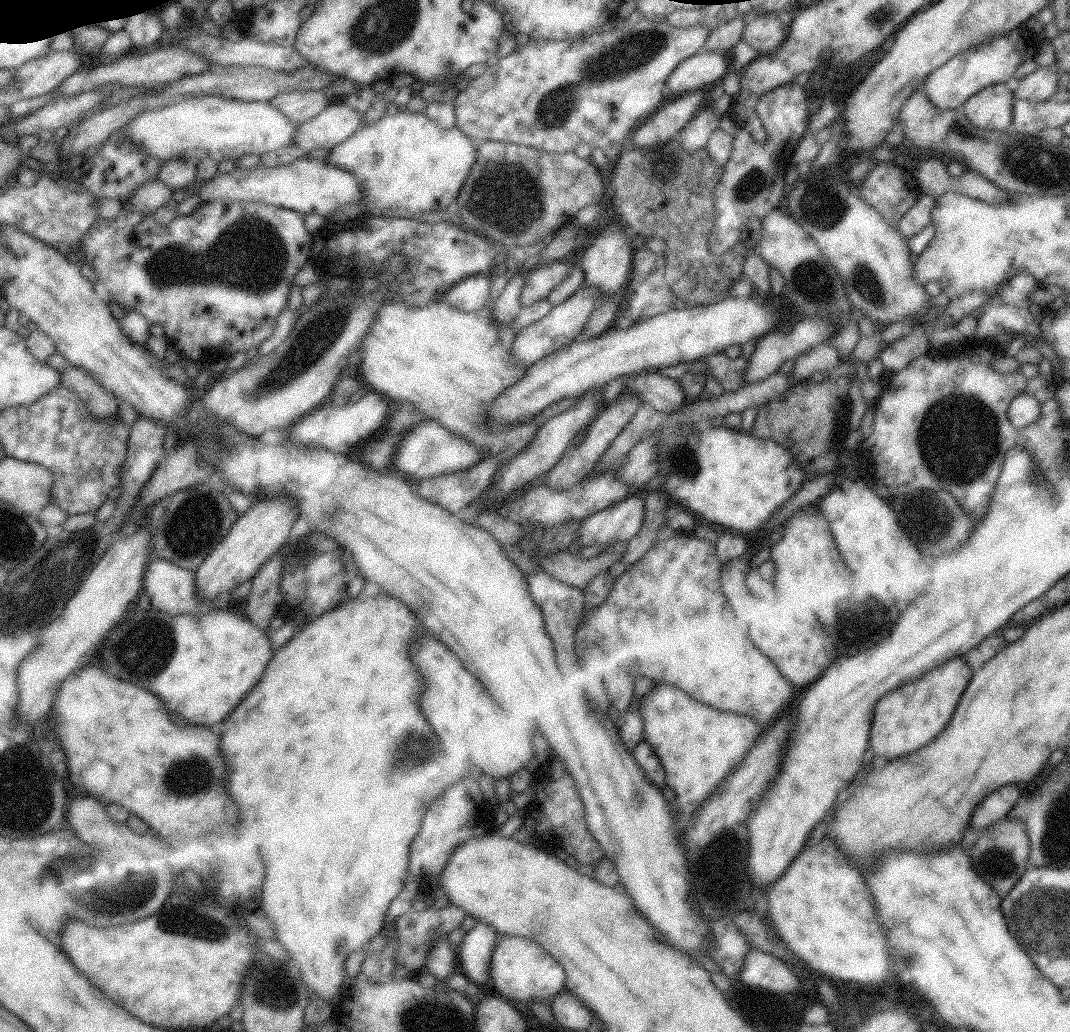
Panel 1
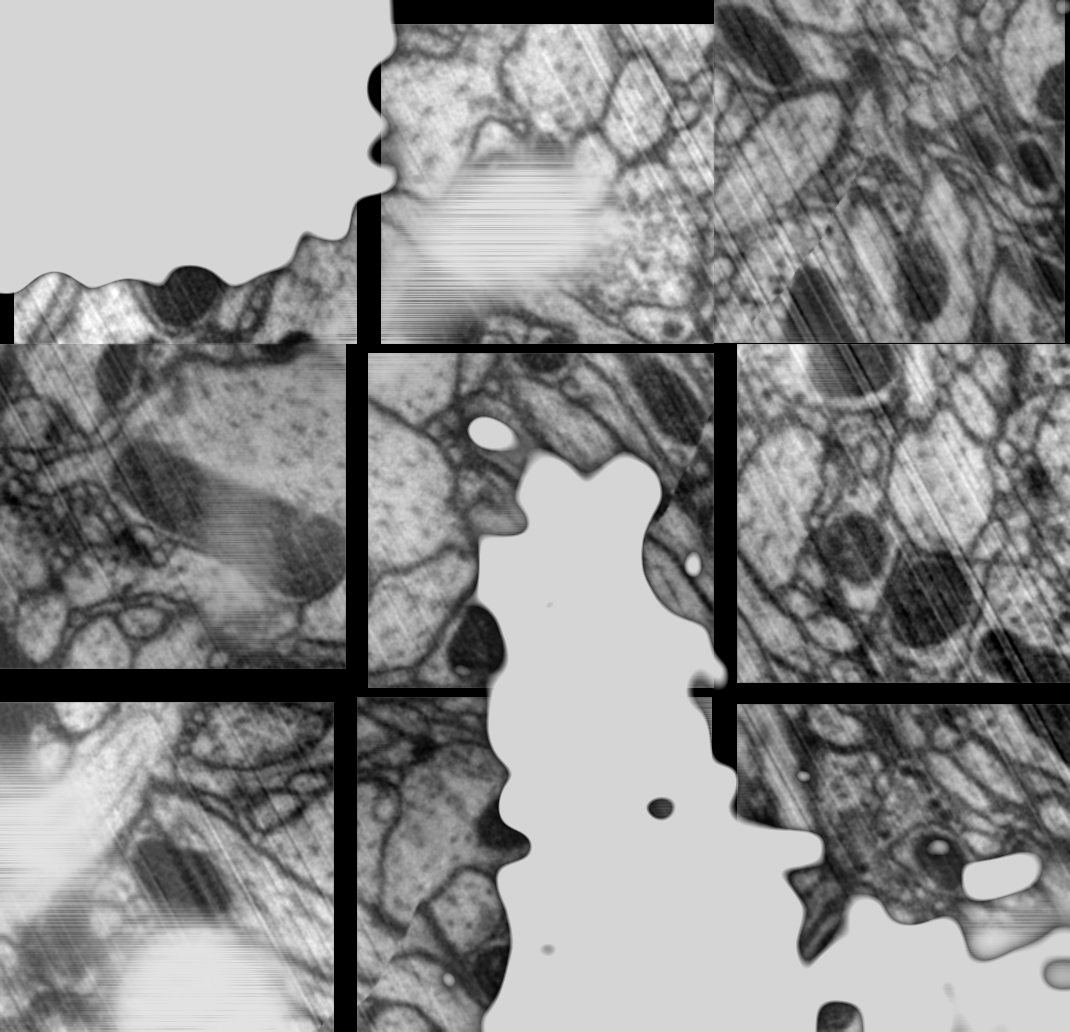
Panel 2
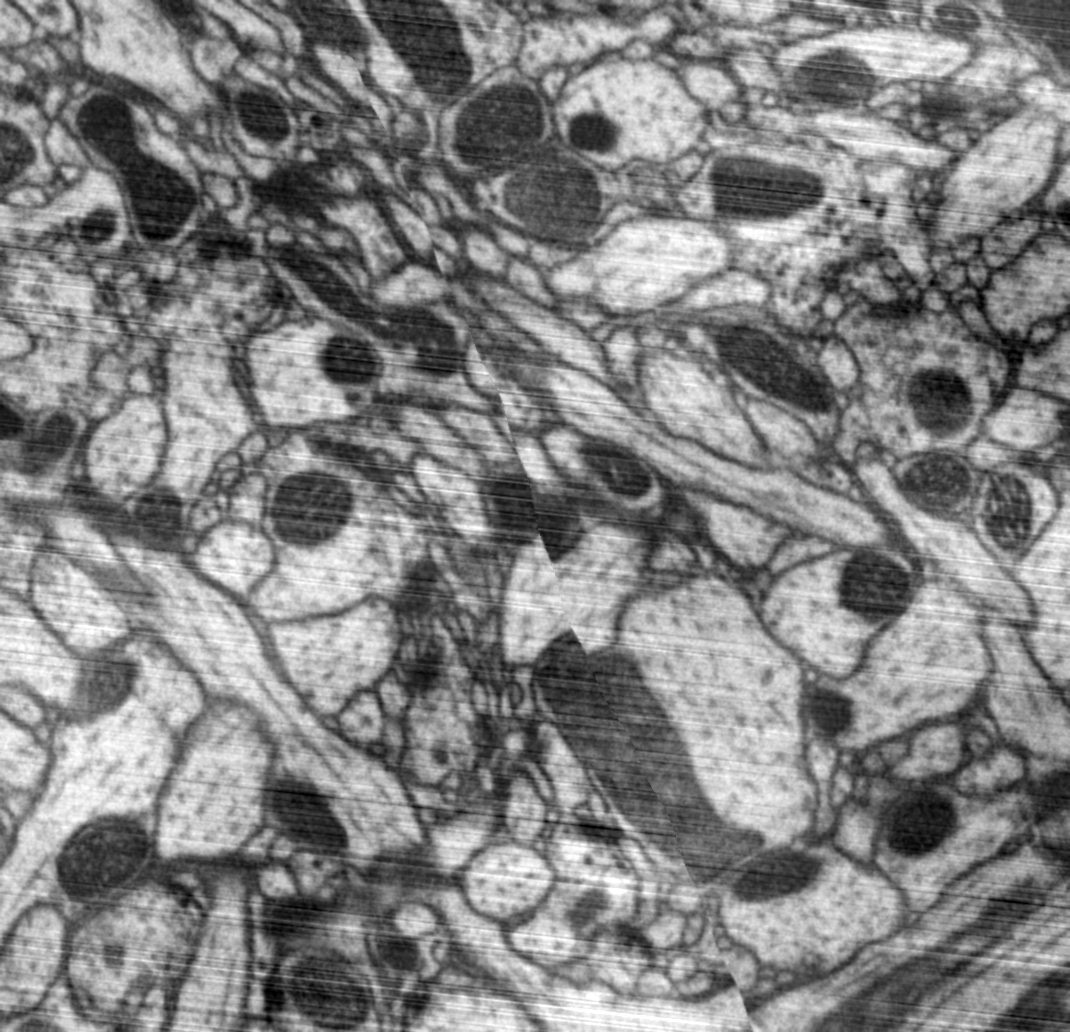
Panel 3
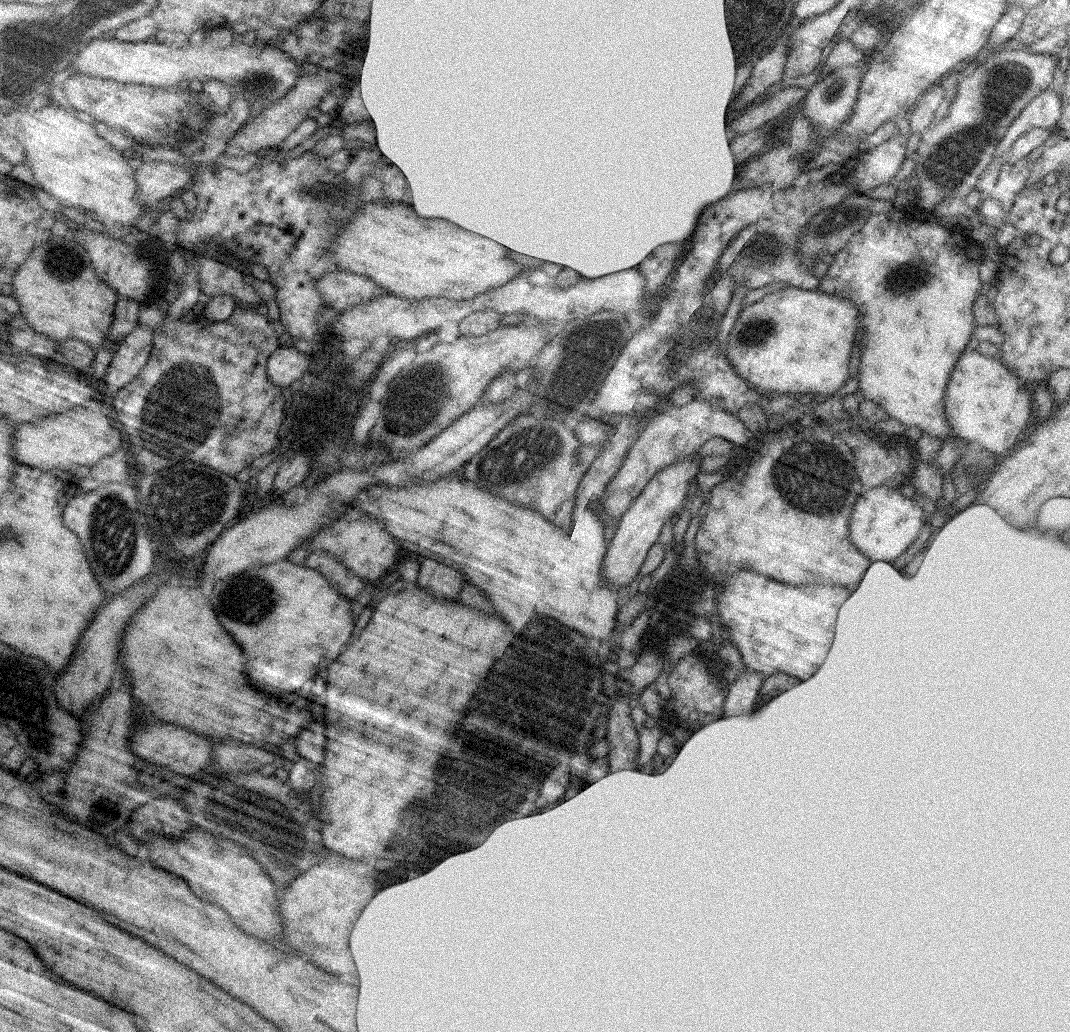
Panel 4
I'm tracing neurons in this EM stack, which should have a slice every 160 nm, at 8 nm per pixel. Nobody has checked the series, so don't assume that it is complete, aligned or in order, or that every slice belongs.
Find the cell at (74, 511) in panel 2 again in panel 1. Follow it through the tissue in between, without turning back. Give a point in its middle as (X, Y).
(412, 944)

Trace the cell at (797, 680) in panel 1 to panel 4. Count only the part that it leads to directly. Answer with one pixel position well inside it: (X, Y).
(883, 524)

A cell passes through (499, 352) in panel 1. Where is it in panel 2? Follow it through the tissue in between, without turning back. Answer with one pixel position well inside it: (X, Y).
(766, 508)

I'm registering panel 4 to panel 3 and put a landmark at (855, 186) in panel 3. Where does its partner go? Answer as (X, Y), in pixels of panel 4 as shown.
(250, 193)

